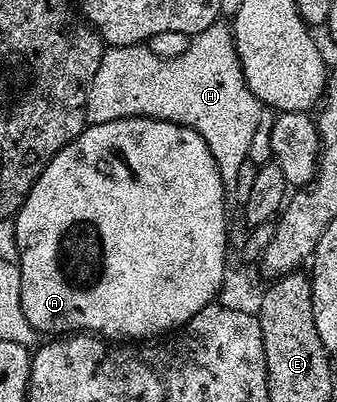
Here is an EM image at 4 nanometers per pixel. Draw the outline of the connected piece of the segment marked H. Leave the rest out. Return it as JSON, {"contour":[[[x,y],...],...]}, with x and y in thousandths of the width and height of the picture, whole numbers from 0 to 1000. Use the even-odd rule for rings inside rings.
{"contour":[[[635,60],[602,80],[570,87],[561,124],[543,139],[519,139],[507,149],[484,149],[445,129],[439,112],[323,114],[312,137],[294,149],[294,179],[264,211],[258,259],[252,261],[255,306],[318,308],[356,294],[478,294],[490,303],[531,306],[567,316],[602,338],[614,363],[626,368],[641,413],[653,423],[665,473],[721,517],[733,507],[733,488],[757,458],[766,413],[736,400],[742,356],[757,336],[780,259],[733,219],[715,144],[703,137],[703,112],[691,104],[691,80],[677,62]]]}

